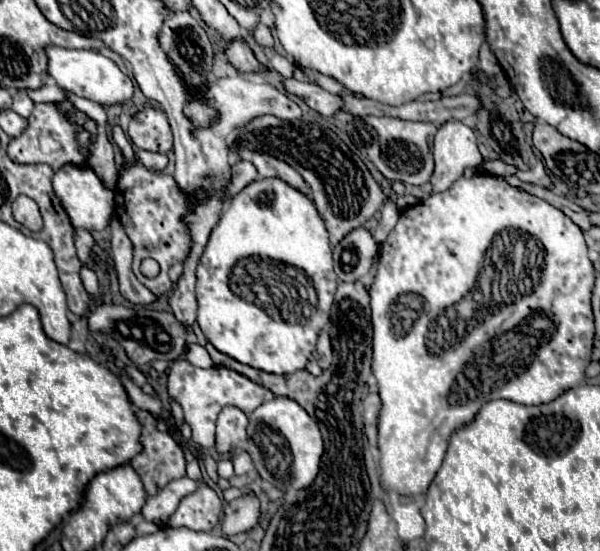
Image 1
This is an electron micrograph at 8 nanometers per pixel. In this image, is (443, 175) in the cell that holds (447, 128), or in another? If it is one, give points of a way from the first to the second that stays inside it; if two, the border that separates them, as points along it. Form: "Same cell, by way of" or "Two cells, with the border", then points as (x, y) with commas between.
Same cell, by way of (450, 163)

